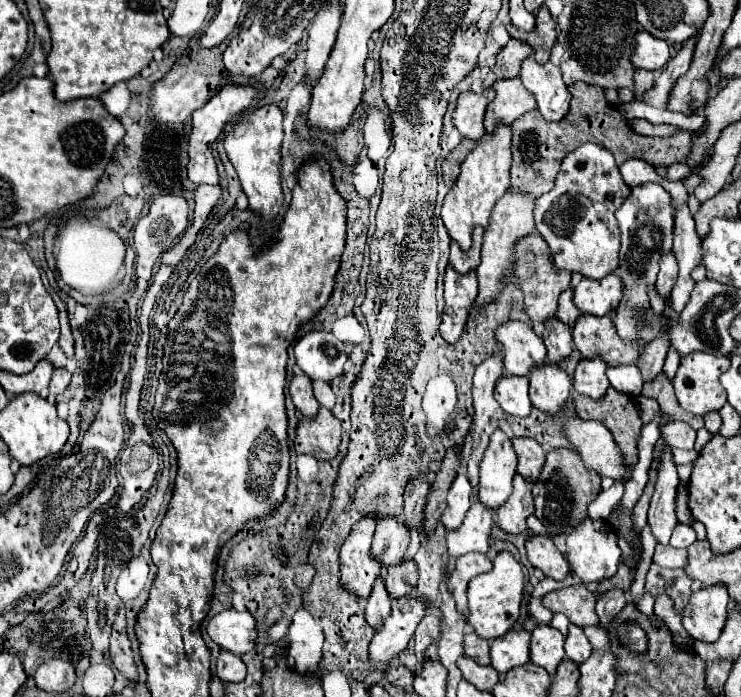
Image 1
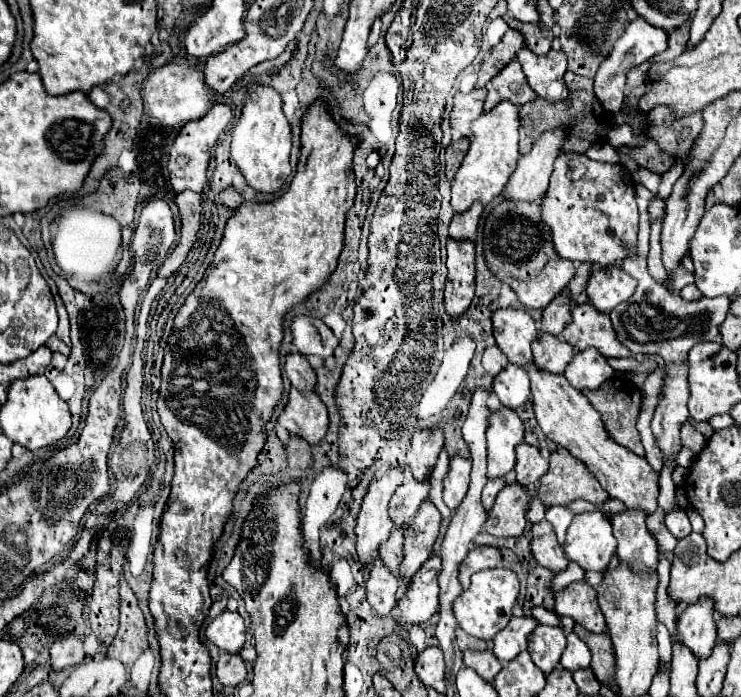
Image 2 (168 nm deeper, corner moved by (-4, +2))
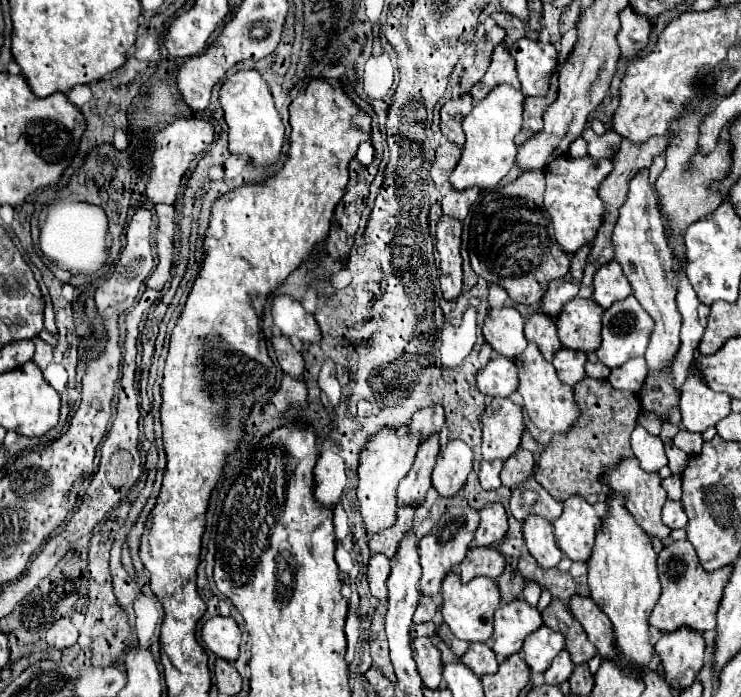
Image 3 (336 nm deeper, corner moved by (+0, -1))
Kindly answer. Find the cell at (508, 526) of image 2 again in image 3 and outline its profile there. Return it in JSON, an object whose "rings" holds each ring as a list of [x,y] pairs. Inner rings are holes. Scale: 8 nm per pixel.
{"rings":[[[489,504],[479,514],[481,514],[481,524],[475,532],[475,544],[495,546],[507,532],[507,512],[501,504]]]}

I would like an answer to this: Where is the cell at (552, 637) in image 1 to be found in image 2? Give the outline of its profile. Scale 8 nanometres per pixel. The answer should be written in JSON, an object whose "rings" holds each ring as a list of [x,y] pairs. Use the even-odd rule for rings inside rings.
{"rings":[[[537,625],[537,629],[529,637],[529,655],[545,675],[549,675],[559,665],[563,649],[565,649],[565,633],[561,627]]]}

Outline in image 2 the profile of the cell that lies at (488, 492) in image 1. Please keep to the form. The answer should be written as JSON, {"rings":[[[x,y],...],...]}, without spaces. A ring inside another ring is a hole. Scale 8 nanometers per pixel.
{"rings":[[[501,407],[487,429],[489,479],[503,479],[515,469],[515,445],[523,441],[523,423],[515,411]]]}

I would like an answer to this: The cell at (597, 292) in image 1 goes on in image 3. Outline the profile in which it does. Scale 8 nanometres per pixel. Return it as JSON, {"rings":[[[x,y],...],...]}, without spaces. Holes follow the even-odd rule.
{"rings":[[[611,260],[611,262],[603,264],[595,272],[593,286],[595,286],[593,300],[601,308],[609,308],[613,302],[623,300],[623,298],[627,298],[631,294],[629,280],[627,280],[627,276],[623,276],[623,270],[619,268],[617,260]]]}

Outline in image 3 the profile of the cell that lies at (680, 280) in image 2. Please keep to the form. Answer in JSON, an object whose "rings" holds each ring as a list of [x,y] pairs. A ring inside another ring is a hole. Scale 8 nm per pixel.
{"rings":[[[649,170],[637,172],[629,184],[627,200],[619,208],[619,218],[613,230],[613,248],[615,248],[615,260],[621,264],[625,276],[631,282],[633,296],[641,302],[645,312],[655,322],[655,328],[649,336],[649,348],[645,352],[651,376],[647,378],[647,384],[641,392],[641,404],[645,410],[655,412],[661,420],[667,418],[671,422],[681,422],[681,412],[677,408],[679,396],[675,396],[675,390],[671,386],[671,360],[675,360],[675,352],[679,348],[681,316],[675,306],[677,286],[675,286],[673,256],[671,248],[667,246],[663,218],[657,208],[657,196],[649,184]]]}

